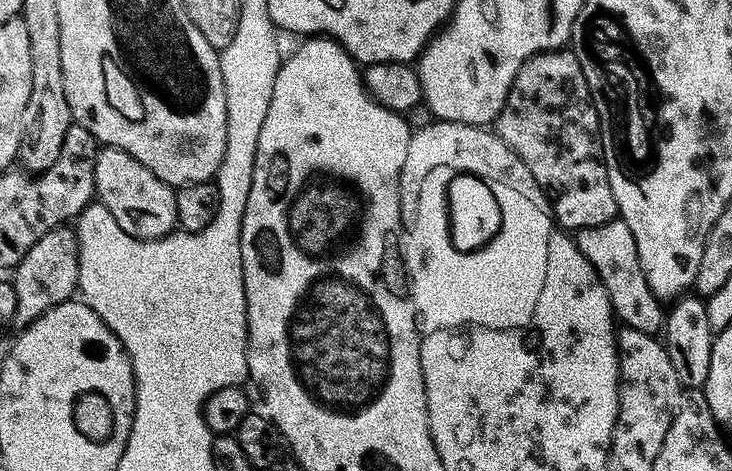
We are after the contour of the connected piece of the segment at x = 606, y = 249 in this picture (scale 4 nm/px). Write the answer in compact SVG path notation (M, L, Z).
M615 220L606 226L588 228L577 233L577 244L591 265L594 266L600 281L607 288L615 309L617 319L627 328L638 330L647 336L659 335L666 323L666 312L663 303L657 300L650 290L649 280L642 270L641 259L638 258L637 242L633 232L621 220Z

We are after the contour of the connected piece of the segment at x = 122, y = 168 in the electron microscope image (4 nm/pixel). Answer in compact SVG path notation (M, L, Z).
M105 147L96 158L96 195L99 203L114 214L118 226L139 240L165 240L177 231L177 189L158 178L142 162L117 148Z

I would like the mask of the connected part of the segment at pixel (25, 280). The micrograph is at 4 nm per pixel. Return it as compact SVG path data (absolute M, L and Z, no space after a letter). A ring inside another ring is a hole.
M61 226L48 232L14 270L18 294L18 314L15 327L23 330L40 320L50 310L69 303L80 287L80 243L71 227ZM73 295L73 296L72 296Z

